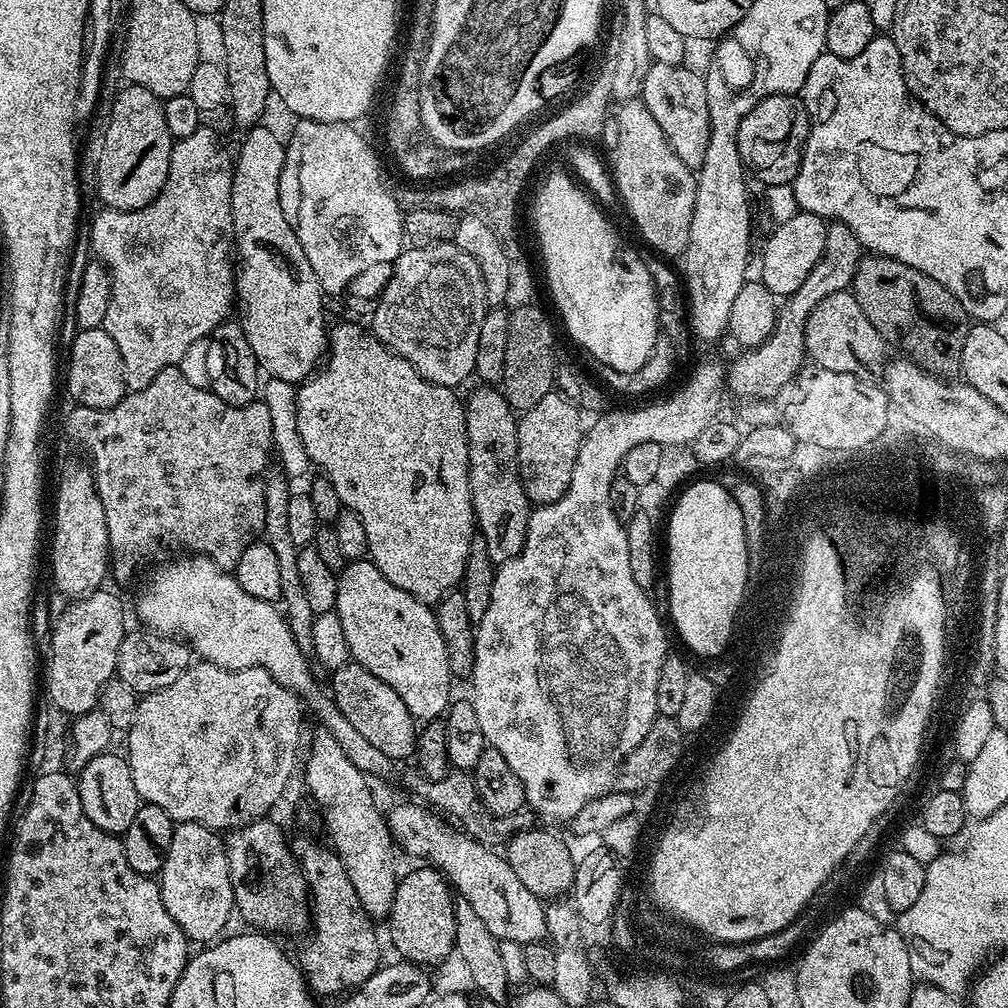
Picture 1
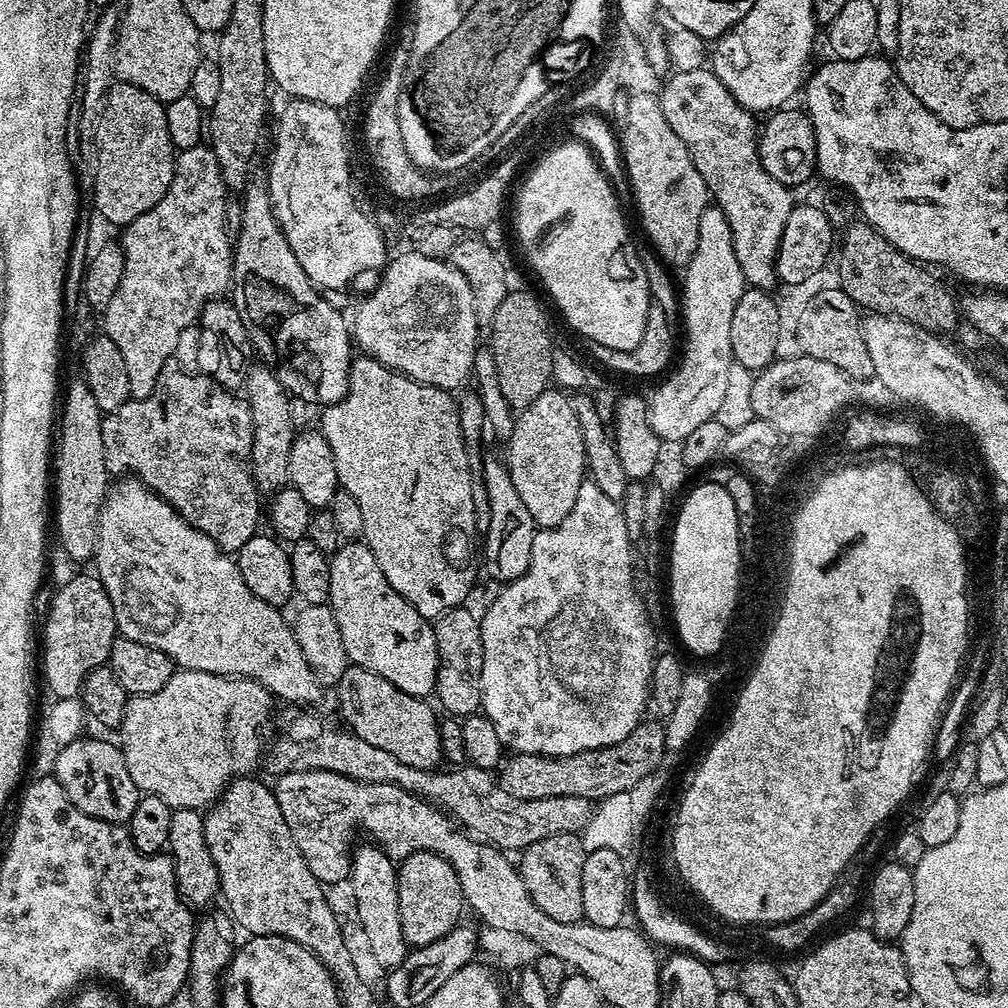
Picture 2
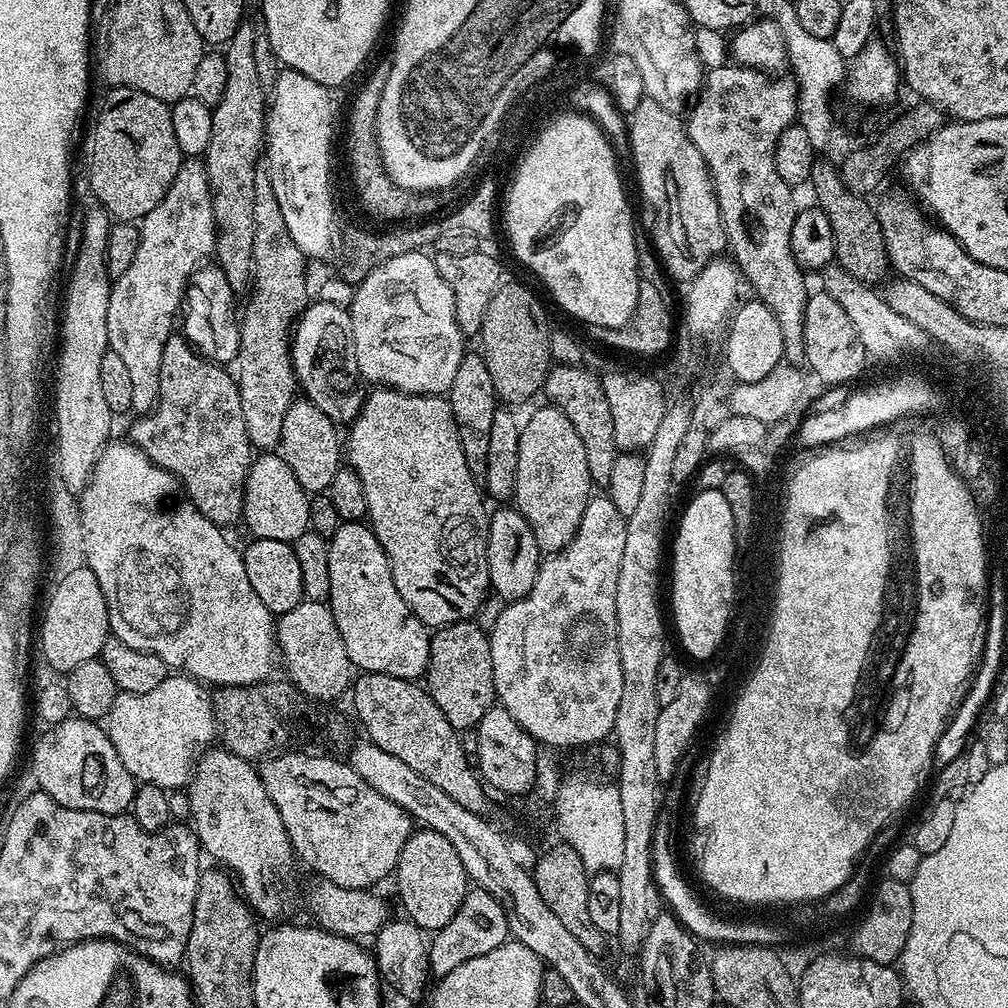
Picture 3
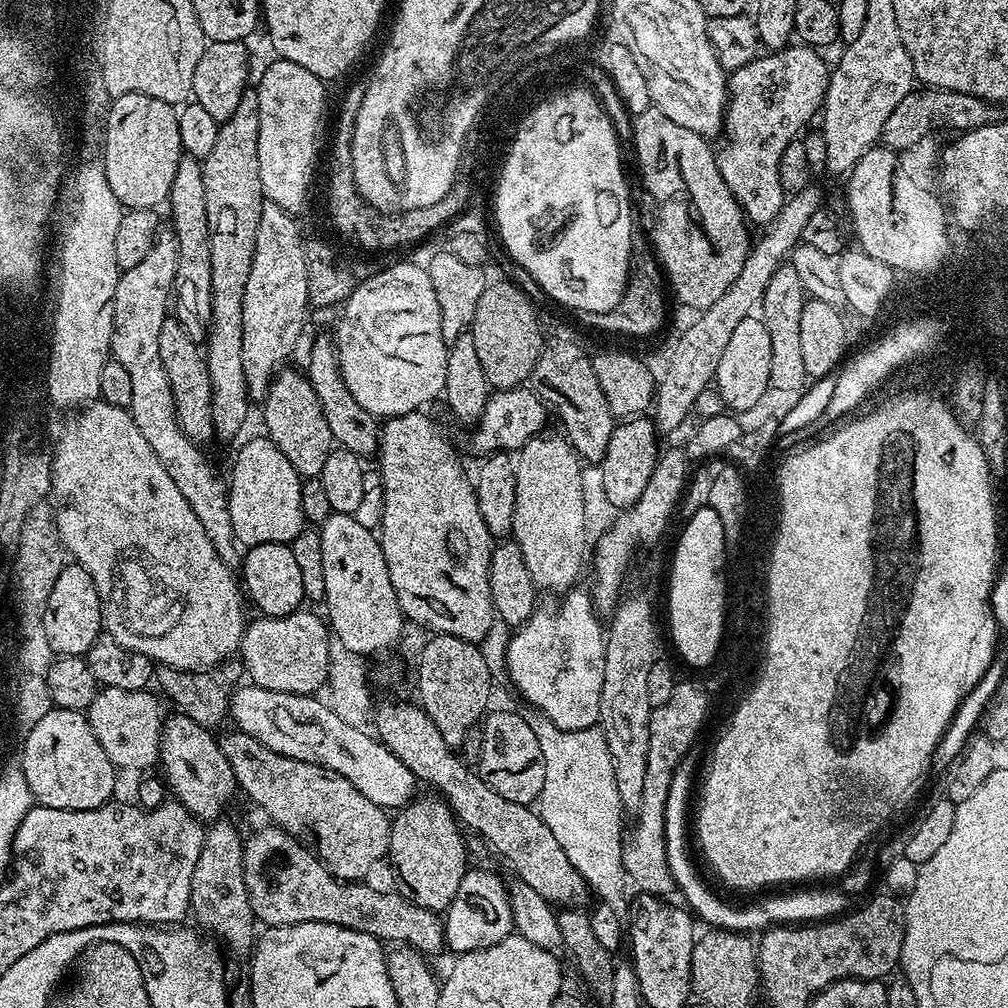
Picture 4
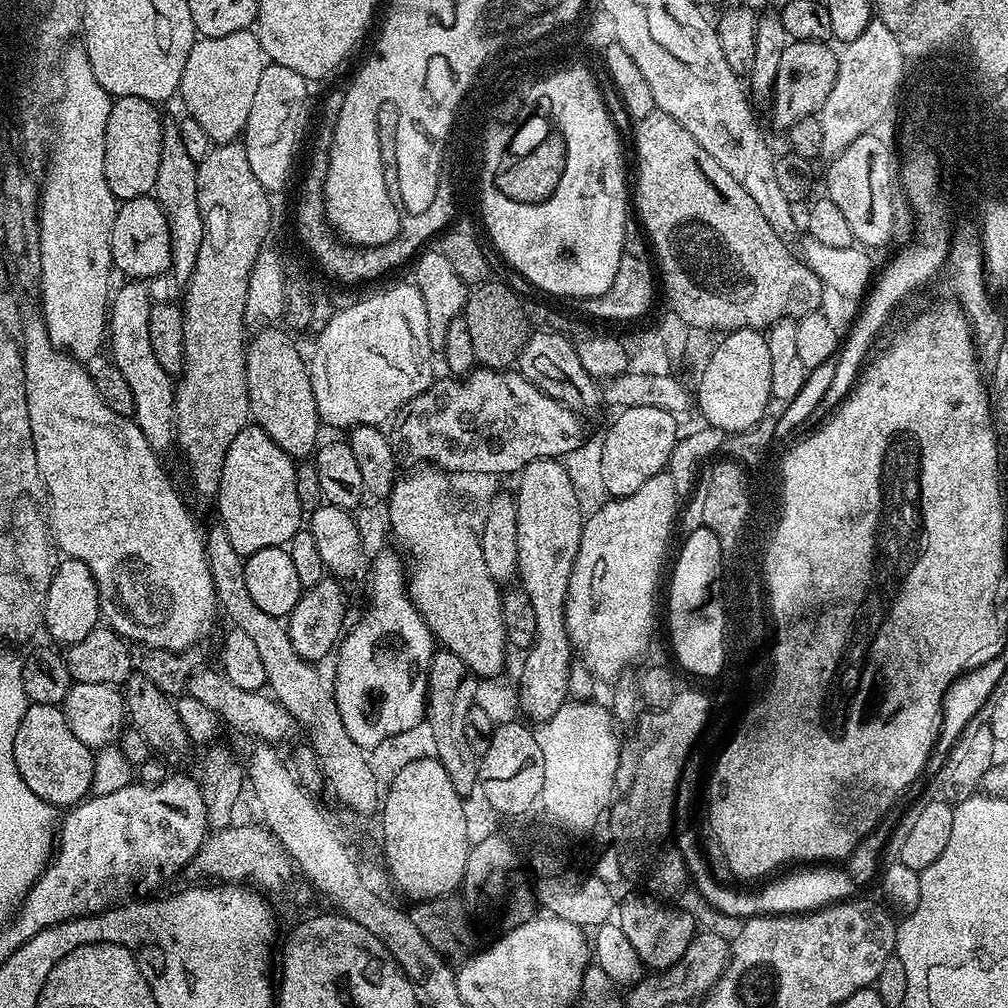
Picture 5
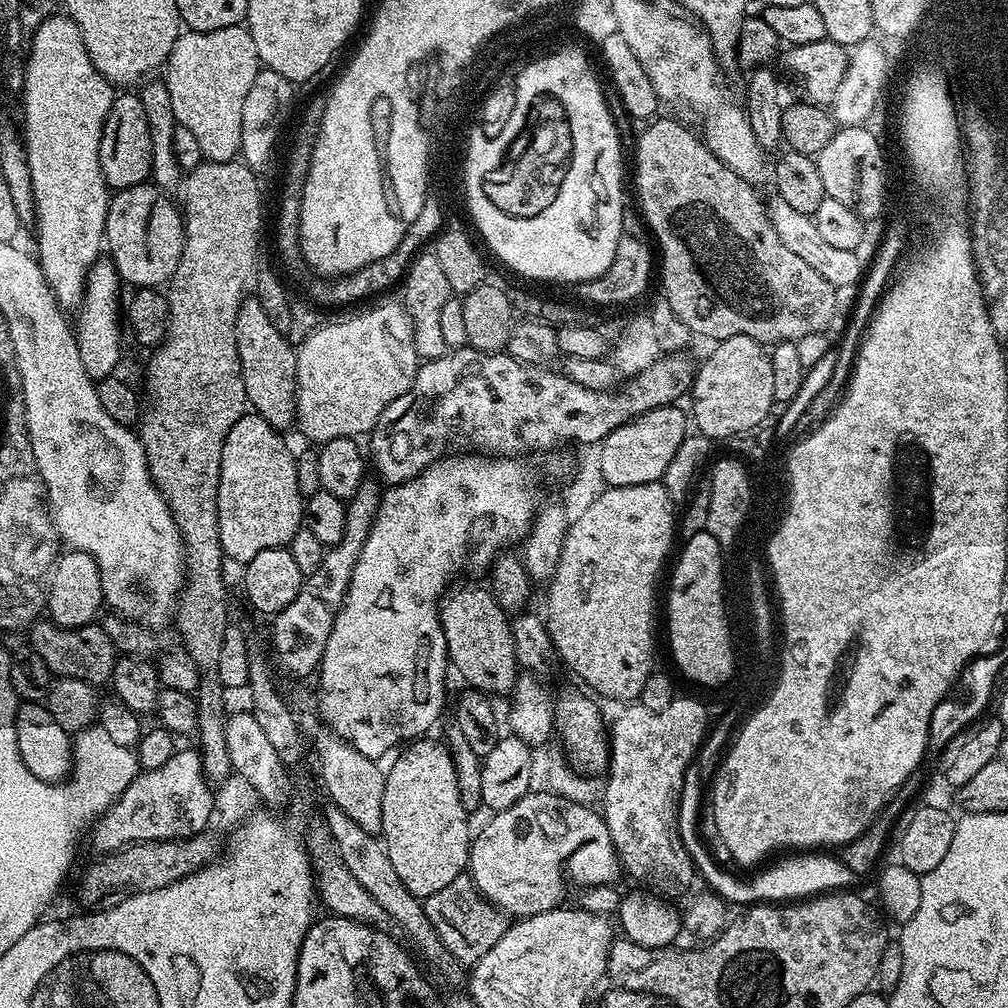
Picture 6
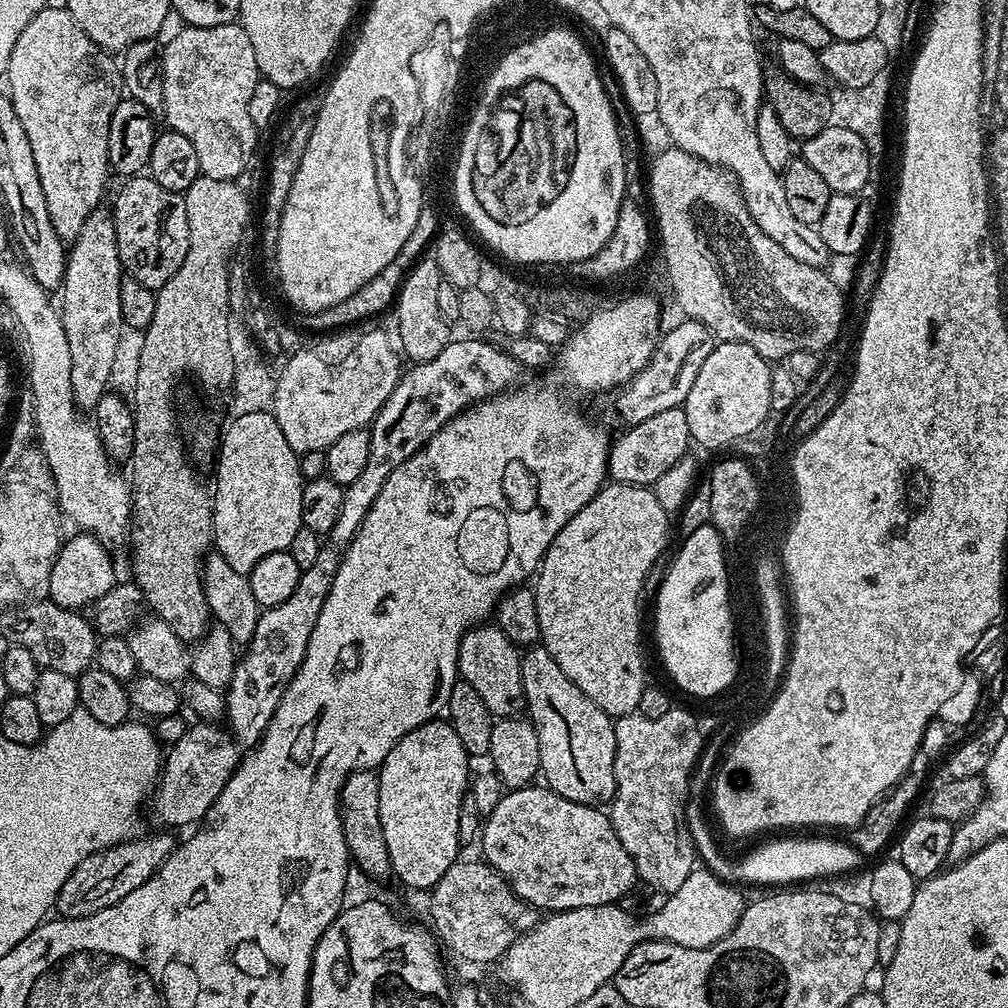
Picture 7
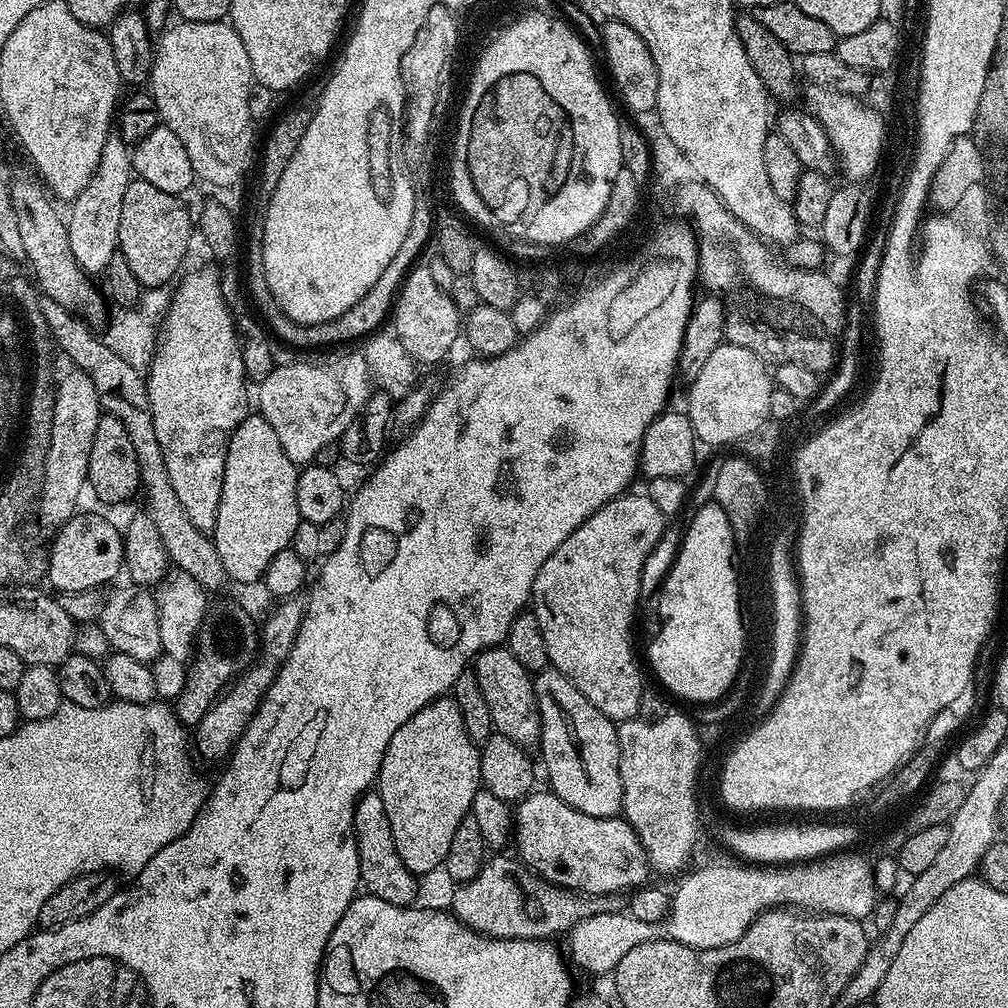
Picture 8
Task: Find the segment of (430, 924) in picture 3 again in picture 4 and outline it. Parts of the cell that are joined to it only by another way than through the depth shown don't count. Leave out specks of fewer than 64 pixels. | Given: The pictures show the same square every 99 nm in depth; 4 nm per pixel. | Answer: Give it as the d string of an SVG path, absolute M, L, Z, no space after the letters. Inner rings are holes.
M435 795L422 796L391 817L387 859L396 869L396 879L403 895L426 910L443 913L454 894L458 894L458 886L470 867L468 852L464 849L465 833L447 800Z

